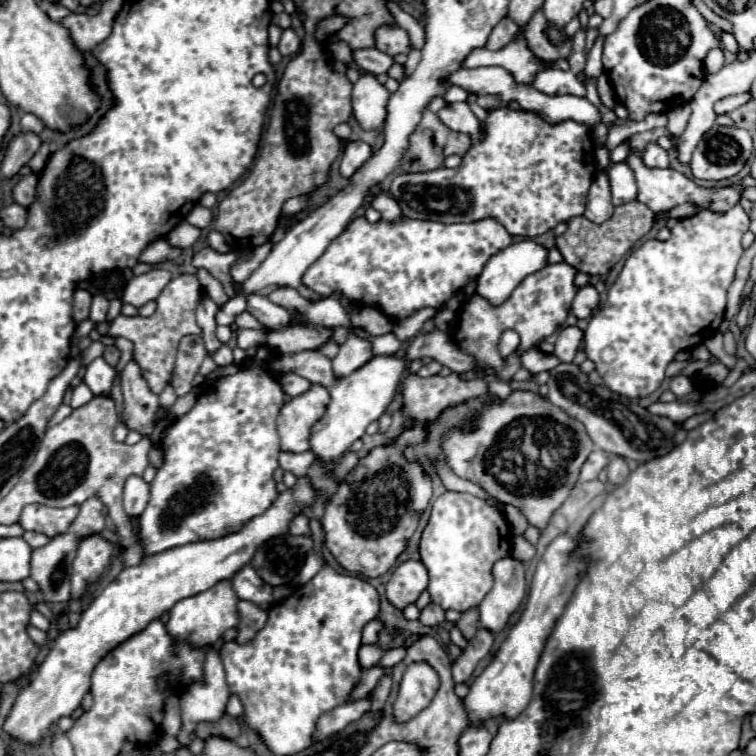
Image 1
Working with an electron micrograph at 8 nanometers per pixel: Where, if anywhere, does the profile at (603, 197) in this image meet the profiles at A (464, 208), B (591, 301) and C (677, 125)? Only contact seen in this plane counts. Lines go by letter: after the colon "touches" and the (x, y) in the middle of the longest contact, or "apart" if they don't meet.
A: touches (587, 193)
B: apart
C: apart

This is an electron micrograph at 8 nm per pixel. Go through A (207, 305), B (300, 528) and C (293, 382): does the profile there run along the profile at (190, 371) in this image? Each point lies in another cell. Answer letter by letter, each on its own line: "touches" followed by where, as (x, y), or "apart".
A: touches (203, 343)
B: apart
C: apart

